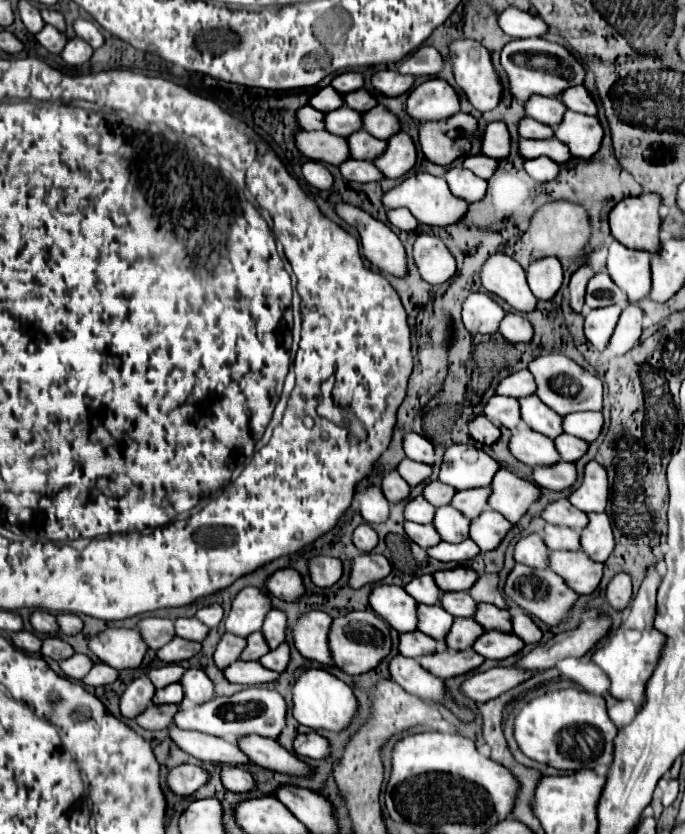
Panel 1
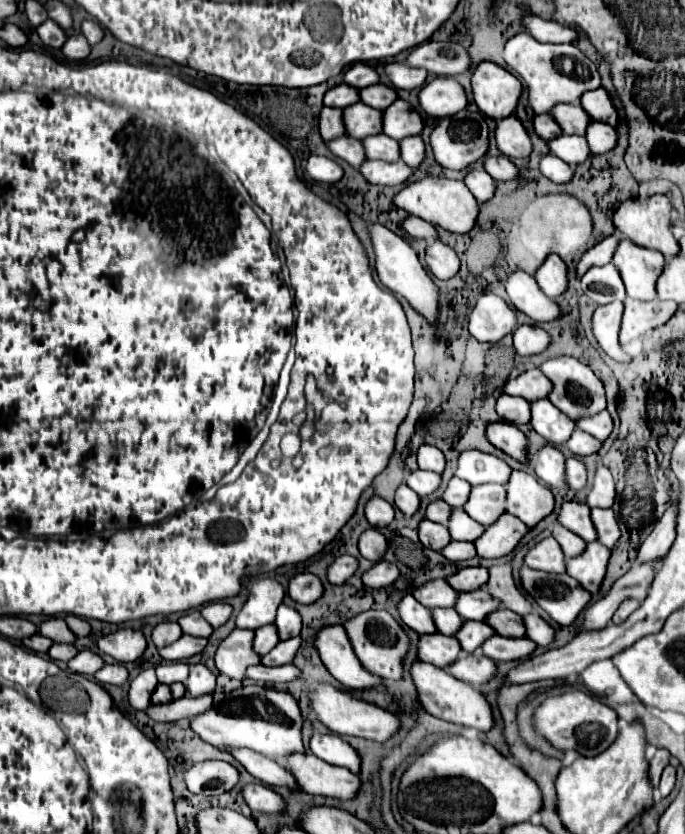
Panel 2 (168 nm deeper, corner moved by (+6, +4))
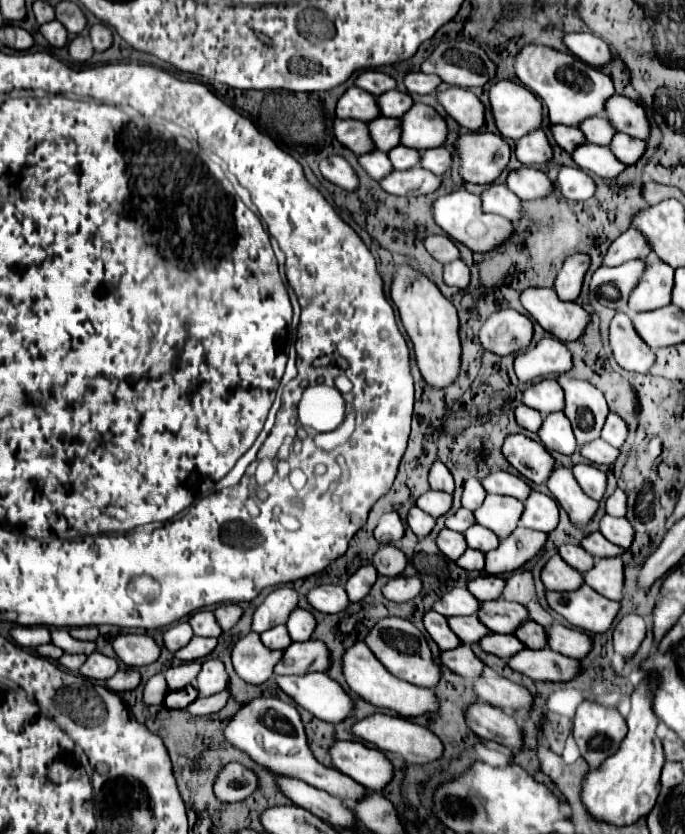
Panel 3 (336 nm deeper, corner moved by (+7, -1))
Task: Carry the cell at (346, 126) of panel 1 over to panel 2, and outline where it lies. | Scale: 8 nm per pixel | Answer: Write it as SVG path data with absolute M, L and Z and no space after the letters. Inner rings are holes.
M358 102L354 106L344 108L344 124L348 136L362 140L366 136L382 132L382 112Z

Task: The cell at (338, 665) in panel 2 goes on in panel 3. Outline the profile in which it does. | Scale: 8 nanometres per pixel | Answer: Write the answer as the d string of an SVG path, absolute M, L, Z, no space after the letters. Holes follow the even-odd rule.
M355 641L351 647L345 649L343 659L341 659L341 667L343 667L343 677L349 685L351 691L355 691L361 699L369 701L375 707L387 707L397 711L403 717L417 717L423 715L425 711L435 711L437 709L437 699L433 689L425 689L425 687L415 687L411 683L399 681L397 677L393 677L377 659L375 655L369 651L369 647L363 641Z

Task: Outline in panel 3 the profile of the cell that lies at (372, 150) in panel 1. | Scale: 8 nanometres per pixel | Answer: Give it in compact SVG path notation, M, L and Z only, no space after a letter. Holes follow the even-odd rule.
M397 145L389 151L389 161L393 165L393 169L411 169L419 163L419 151L417 149L409 149L409 147L403 147L403 145Z

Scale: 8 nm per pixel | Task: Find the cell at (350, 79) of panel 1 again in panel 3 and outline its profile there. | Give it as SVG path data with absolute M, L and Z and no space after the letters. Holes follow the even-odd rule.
M361 71L359 77L355 79L355 87L371 93L371 95L383 95L385 91L391 91L395 89L395 79L391 79L389 75L385 73L379 73L379 71Z

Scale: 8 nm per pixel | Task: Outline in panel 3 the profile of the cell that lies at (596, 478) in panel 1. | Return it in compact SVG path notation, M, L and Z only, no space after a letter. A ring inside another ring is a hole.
M617 487L617 489L613 491L613 495L607 497L605 509L607 509L607 513L613 515L613 517L623 517L623 515L625 515L625 503L627 503L627 497L625 497L625 493Z

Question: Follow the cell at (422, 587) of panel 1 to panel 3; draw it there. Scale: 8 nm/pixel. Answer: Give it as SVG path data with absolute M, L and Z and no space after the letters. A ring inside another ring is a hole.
M455 587L451 591L447 591L443 597L439 597L431 609L445 615L445 617L453 617L453 615L475 615L479 607L479 601L465 591L463 587Z

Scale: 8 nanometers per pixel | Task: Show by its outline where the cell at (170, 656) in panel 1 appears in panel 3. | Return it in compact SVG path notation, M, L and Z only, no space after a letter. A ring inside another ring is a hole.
M193 637L189 641L189 645L181 647L179 651L175 651L173 655L181 661L193 661L193 659L203 659L207 657L217 645L217 639L209 639L209 637Z

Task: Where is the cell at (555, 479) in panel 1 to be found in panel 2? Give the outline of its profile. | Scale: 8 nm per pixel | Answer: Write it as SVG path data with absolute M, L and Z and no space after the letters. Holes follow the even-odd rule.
M578 458L566 460L566 480L572 490L582 490L586 486L586 466Z

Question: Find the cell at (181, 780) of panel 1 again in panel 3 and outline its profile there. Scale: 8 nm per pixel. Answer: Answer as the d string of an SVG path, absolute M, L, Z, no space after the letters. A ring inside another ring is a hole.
M227 763L219 769L217 779L213 783L213 795L223 801L243 801L249 797L257 787L257 777L243 767L241 763Z

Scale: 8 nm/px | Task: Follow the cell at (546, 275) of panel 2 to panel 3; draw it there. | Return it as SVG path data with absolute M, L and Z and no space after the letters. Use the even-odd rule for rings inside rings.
M569 255L563 263L563 267L559 269L557 277L555 277L555 293L557 297L561 297L561 301L575 301L581 293L581 285L583 285L583 275L589 267L589 257L587 255Z

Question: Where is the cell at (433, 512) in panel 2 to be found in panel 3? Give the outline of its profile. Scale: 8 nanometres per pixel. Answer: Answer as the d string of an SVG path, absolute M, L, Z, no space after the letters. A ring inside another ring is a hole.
M459 509L459 511L455 511L455 513L449 513L449 515L445 515L445 527L449 527L449 529L453 529L453 531L459 531L459 533L463 533L469 525L473 525L475 523L475 519L473 519L473 511L469 511L469 509Z

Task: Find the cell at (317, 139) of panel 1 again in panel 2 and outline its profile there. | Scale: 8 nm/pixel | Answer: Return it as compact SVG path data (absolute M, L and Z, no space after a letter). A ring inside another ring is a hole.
M342 136L338 140L326 142L328 148L342 160L346 160L350 166L360 168L366 162L366 152L362 146L362 140L356 140L352 136Z

